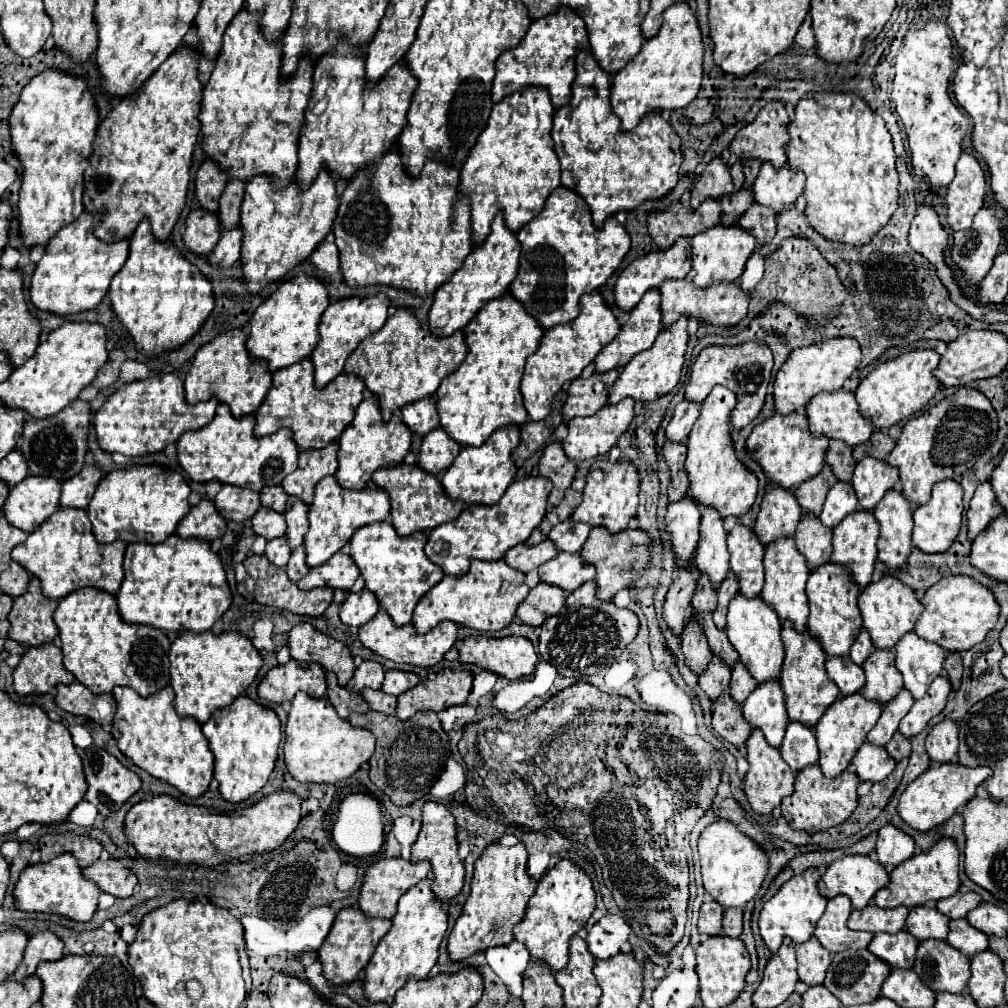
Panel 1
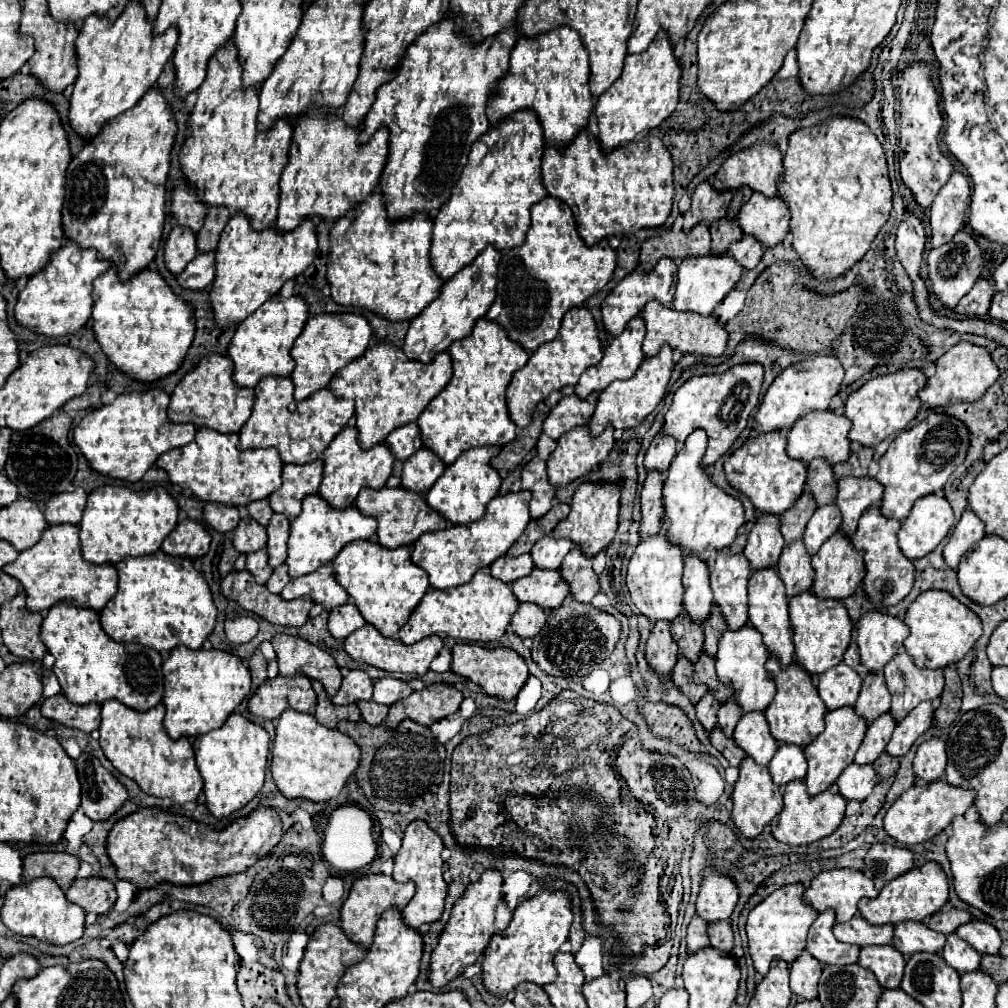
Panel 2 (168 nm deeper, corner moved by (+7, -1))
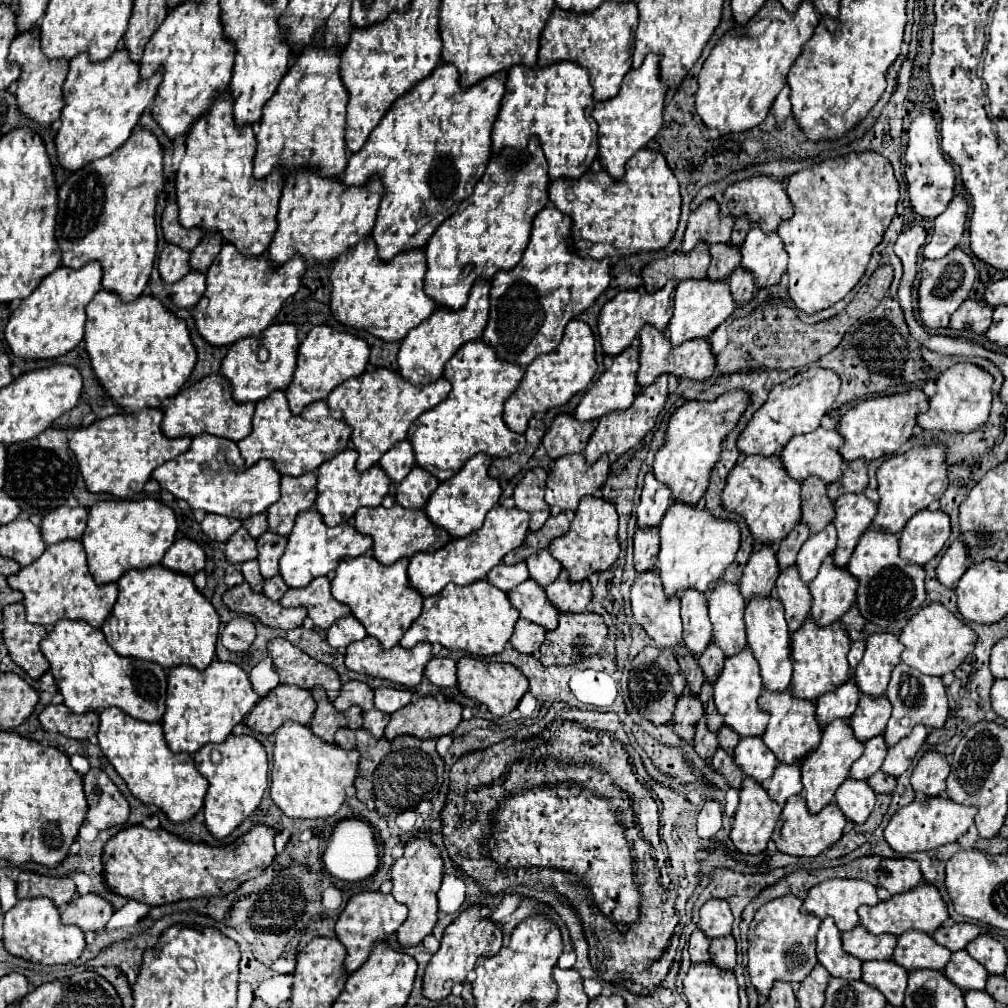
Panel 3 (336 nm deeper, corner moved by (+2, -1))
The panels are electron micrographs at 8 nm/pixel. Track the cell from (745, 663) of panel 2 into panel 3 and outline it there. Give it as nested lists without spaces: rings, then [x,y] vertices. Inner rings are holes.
[[[743,649],[733,659],[727,659],[717,683],[713,685],[713,701],[717,713],[723,715],[723,725],[733,729],[739,737],[761,737],[769,723],[769,715],[761,713],[757,707],[761,691],[761,675],[757,675],[757,663],[753,663],[753,655],[749,655],[749,649]]]

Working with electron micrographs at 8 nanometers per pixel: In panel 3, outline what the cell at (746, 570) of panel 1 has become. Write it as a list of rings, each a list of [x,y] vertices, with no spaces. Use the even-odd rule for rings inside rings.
[[[723,581],[705,597],[713,625],[713,643],[719,645],[725,657],[737,655],[745,649],[745,623],[741,619],[745,599],[737,591],[737,585]]]

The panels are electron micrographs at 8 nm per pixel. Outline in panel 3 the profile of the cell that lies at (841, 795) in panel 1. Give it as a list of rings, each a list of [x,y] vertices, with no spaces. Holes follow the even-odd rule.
[[[795,795],[783,807],[783,813],[773,831],[773,841],[781,853],[797,855],[797,857],[815,857],[841,839],[843,827],[845,827],[845,817],[841,815],[841,811],[837,811],[837,807],[827,805],[817,815],[809,815],[805,807],[805,799],[801,795]]]

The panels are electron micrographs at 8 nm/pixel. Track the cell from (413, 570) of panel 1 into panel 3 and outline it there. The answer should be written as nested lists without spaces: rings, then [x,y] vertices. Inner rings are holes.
[[[371,555],[361,559],[343,559],[331,581],[331,593],[339,603],[345,603],[353,617],[367,629],[367,635],[375,637],[383,649],[391,649],[403,637],[403,631],[421,613],[423,597],[407,587],[407,559],[399,559],[393,565],[381,565]]]

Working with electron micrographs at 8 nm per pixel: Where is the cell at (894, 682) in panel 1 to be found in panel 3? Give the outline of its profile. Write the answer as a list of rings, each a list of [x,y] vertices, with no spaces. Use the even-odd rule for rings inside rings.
[[[861,695],[857,711],[851,715],[849,725],[853,729],[853,735],[861,743],[865,743],[877,735],[883,735],[889,717],[891,717],[891,703],[887,701],[887,697],[869,699],[869,695]]]

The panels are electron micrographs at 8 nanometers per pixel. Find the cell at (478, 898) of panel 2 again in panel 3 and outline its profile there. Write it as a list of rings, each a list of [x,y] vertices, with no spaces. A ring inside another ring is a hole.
[[[471,905],[459,917],[445,929],[439,951],[431,957],[427,963],[425,975],[423,975],[423,997],[431,1001],[441,1001],[451,993],[451,987],[457,983],[463,983],[467,973],[475,967],[479,957],[495,955],[503,945],[503,933],[501,929],[491,923],[487,917],[479,919],[479,905]]]

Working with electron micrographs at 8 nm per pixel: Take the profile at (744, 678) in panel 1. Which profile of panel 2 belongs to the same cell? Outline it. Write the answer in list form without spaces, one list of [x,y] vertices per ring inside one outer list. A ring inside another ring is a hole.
[[[730,697],[730,699],[726,701],[726,705],[720,707],[720,711],[718,711],[718,725],[722,727],[722,731],[724,731],[728,737],[732,735],[738,719],[740,719],[742,715],[744,715],[744,711],[740,711],[738,703],[734,701],[734,697]]]

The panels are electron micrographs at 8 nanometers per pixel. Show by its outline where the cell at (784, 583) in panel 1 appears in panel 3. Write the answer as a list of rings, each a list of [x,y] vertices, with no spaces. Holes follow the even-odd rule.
[[[775,597],[771,599],[751,599],[745,609],[745,627],[747,627],[747,647],[759,663],[763,687],[767,691],[785,691],[791,683],[791,659],[789,659],[789,631],[781,603]]]

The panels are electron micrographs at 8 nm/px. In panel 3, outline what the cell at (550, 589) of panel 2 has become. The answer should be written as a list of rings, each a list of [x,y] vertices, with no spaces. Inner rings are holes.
[[[527,579],[525,583],[511,589],[507,597],[519,611],[521,619],[529,619],[531,623],[541,625],[545,631],[553,631],[557,627],[557,611],[553,611],[553,605],[549,603],[545,589],[537,587],[533,579]]]

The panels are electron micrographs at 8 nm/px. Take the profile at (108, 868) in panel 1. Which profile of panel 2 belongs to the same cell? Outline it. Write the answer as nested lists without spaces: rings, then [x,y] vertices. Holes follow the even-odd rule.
[[[102,877],[74,879],[66,895],[72,903],[80,905],[86,913],[98,913],[98,915],[108,913],[116,903],[114,883]]]

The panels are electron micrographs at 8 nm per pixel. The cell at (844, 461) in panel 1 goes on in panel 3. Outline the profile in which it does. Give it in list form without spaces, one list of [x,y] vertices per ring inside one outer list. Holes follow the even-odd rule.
[[[807,479],[801,485],[801,513],[801,523],[805,523],[811,533],[821,531],[833,521],[833,503],[827,499],[827,487],[821,479]]]

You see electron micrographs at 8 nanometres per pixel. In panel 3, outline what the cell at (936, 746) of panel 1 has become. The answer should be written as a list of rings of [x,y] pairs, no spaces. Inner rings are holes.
[[[925,753],[911,773],[911,785],[915,791],[925,793],[927,797],[939,797],[945,793],[947,775],[947,757],[939,753]]]

